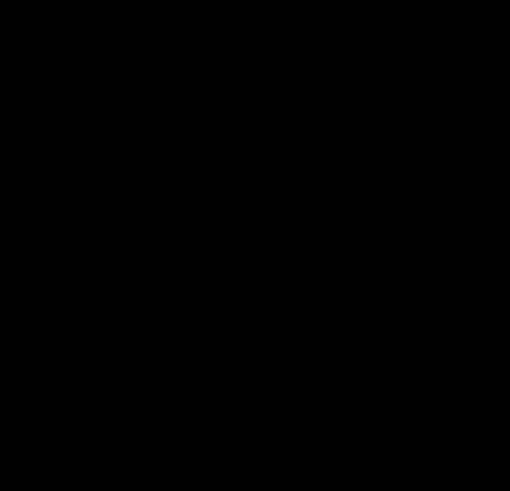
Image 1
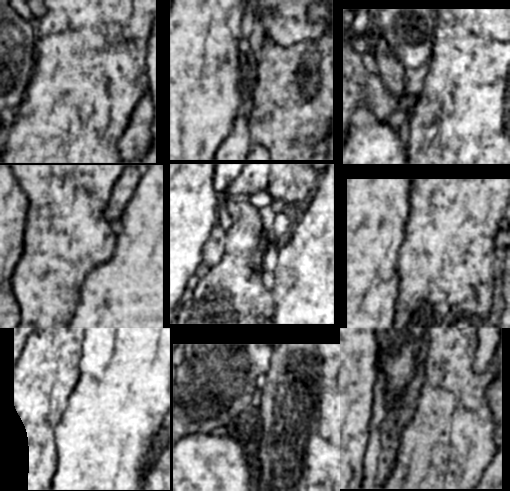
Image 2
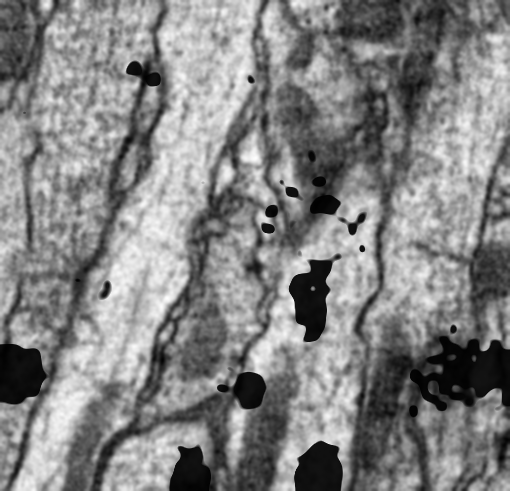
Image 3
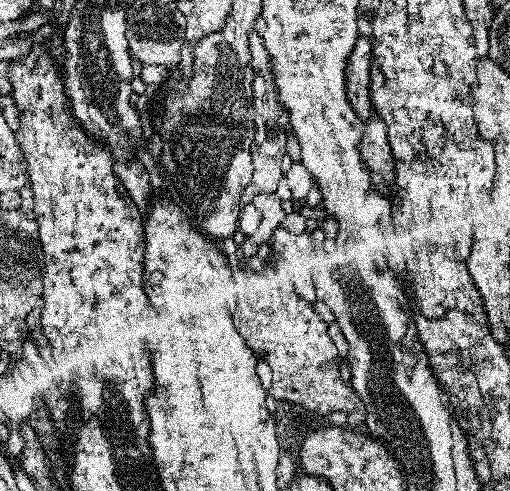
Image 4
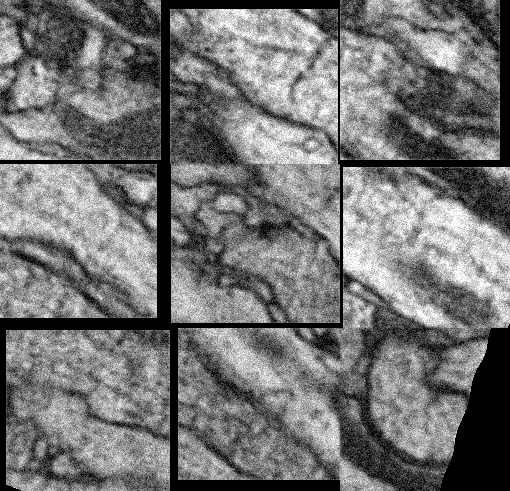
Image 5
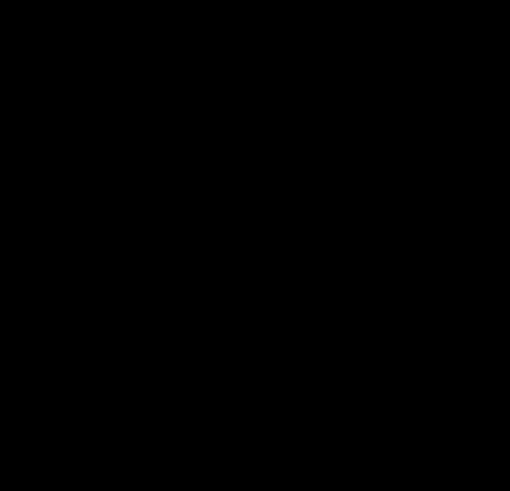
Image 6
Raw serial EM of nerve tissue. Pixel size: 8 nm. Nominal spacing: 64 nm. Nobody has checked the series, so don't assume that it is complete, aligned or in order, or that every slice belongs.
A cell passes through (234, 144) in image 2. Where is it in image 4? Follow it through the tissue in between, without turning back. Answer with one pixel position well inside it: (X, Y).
(298, 181)

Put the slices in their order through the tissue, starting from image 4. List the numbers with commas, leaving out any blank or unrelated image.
4, 5, 3, 2

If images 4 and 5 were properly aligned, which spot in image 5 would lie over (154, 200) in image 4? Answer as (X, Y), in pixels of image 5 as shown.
(239, 117)

